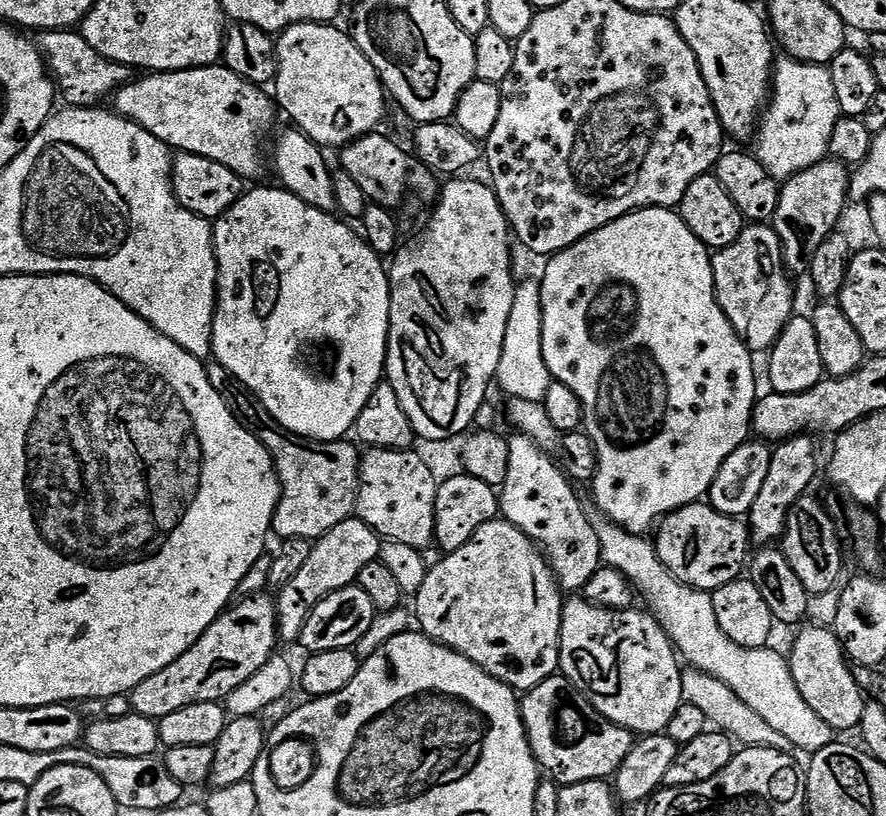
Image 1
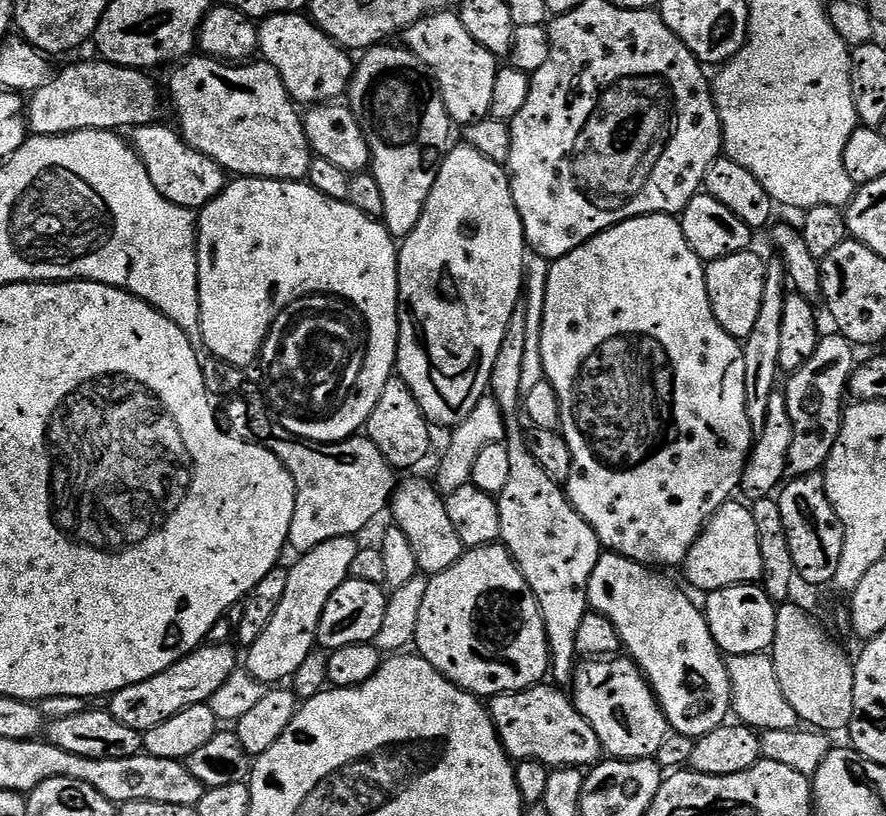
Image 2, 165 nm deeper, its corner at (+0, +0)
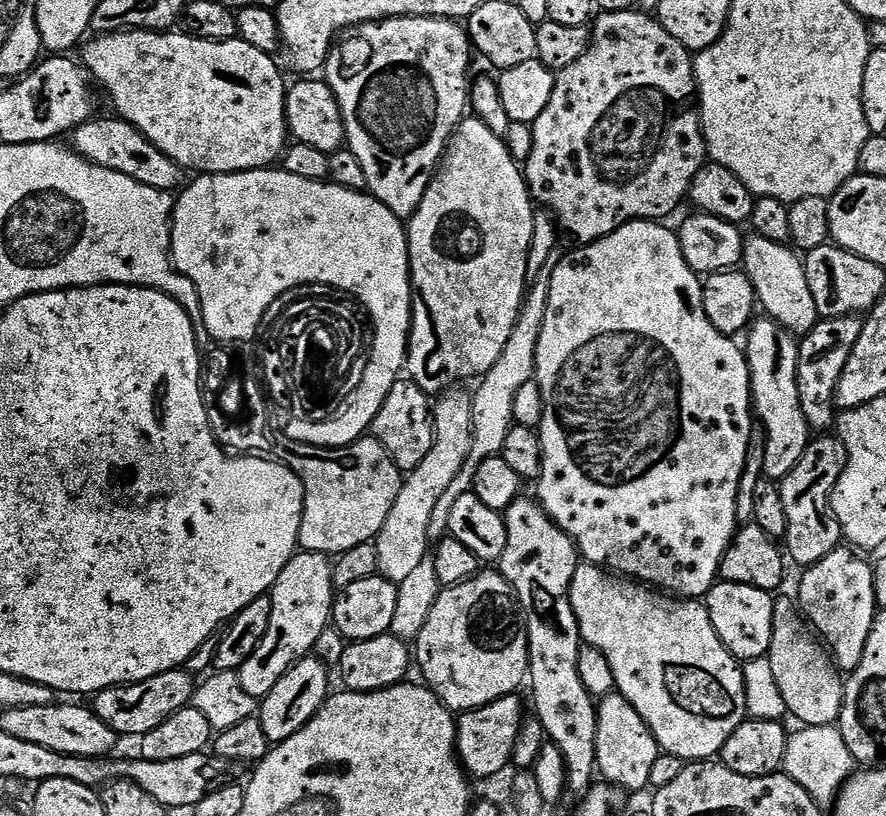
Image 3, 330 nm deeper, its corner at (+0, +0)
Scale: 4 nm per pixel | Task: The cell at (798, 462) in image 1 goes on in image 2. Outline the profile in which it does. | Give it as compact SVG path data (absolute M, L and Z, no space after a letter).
M828 334L821 335L820 341L816 344L816 349L814 350L814 354L810 354L810 358L806 361L805 364L801 366L801 368L791 373L787 377L788 385L783 385L782 394L786 398L786 404L788 406L788 413L790 414L790 422L792 423L792 429L794 430L794 438L790 442L790 452L788 454L788 469L787 471L791 473L793 477L798 476L809 476L811 472L820 472L823 469L825 462L830 458L830 450L834 450L834 442L838 442L838 434L840 433L840 427L842 426L842 422L844 421L844 410L846 407L846 399L844 400L844 392L846 396L846 389L849 387L850 381L852 379L852 374L854 369L857 367L858 359L856 360L856 356L854 353L854 345L847 338L839 334L831 334L832 336L828 336Z

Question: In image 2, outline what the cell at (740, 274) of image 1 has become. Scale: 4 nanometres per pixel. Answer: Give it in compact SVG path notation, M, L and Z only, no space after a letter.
M755 250L718 258L705 267L704 277L714 318L722 326L722 330L726 330L726 334L730 334L735 340L743 342L750 334L750 330L754 330L758 310L762 310L765 271L765 257L760 257Z

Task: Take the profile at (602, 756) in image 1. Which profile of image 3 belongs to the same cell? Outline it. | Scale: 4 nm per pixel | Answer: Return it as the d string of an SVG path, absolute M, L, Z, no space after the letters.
M519 695L503 696L473 712L465 712L459 717L456 726L456 751L469 777L496 776L504 767L512 764L514 742L520 733Z

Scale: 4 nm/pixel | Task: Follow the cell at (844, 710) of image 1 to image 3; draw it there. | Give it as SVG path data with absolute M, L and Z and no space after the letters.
M788 596L777 599L774 603L774 626L770 638L770 650L767 654L770 667L774 670L774 678L782 690L782 698L786 698L789 713L800 719L804 726L835 725L840 718L840 711L844 705L845 677L836 667L827 647L810 631L810 625L800 611L797 601Z

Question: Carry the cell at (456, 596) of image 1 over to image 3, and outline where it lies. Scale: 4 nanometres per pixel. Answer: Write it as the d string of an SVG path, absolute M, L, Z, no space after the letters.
M481 570L466 582L441 587L440 594L421 633L414 641L414 660L420 664L423 683L453 713L473 712L498 698L511 696L529 675L528 621L514 586L499 571Z

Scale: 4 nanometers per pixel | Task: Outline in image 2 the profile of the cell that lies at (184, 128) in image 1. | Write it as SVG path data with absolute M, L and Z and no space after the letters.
M103 58L95 59L72 64L61 72L59 69L46 86L31 93L26 104L26 124L35 135L61 136L91 128L103 132L131 130L161 119L160 92L147 71L119 68Z

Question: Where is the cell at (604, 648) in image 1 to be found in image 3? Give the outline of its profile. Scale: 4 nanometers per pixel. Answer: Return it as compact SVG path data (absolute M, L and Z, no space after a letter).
M613 694L599 701L596 721L596 766L599 775L607 783L622 790L625 788L628 792L647 789L650 785L650 770L662 749L656 743L654 734L648 729L646 722L638 714L638 710L634 710L634 706L630 706L630 702L624 696Z

